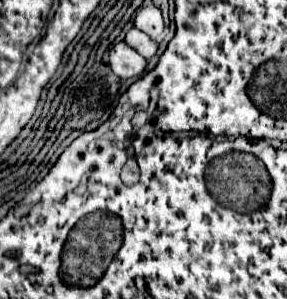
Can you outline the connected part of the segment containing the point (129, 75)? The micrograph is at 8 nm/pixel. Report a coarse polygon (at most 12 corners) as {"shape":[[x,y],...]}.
{"shape":[[124,41],[110,49],[108,63],[120,79],[142,75],[146,59]]}

